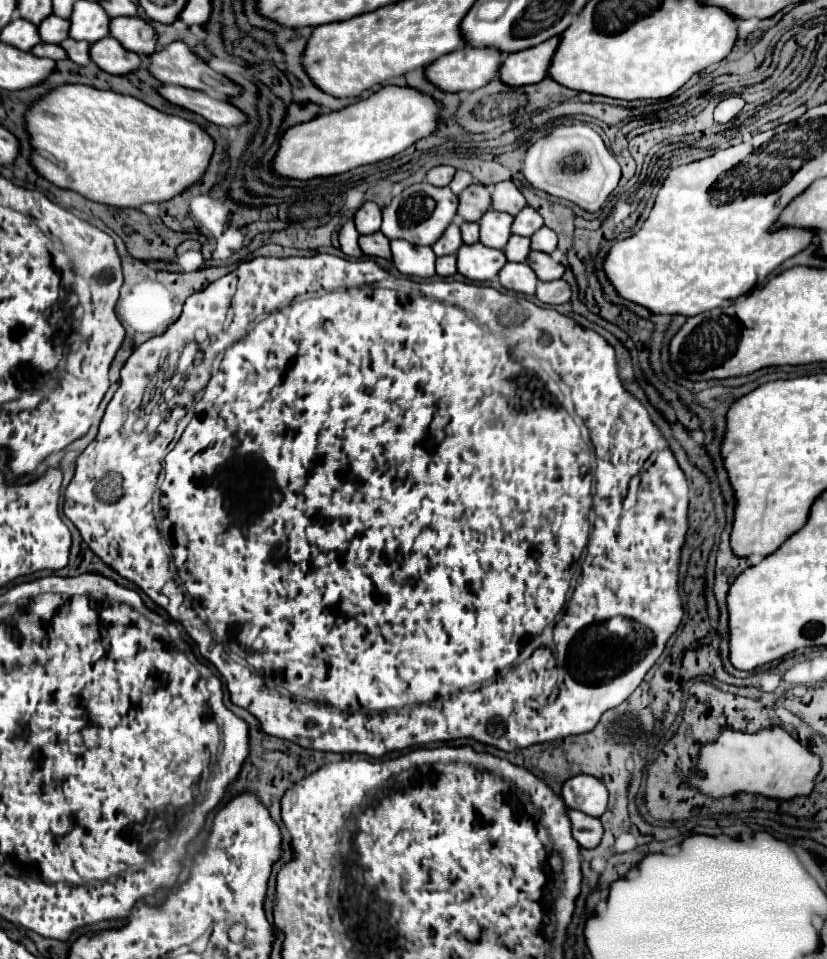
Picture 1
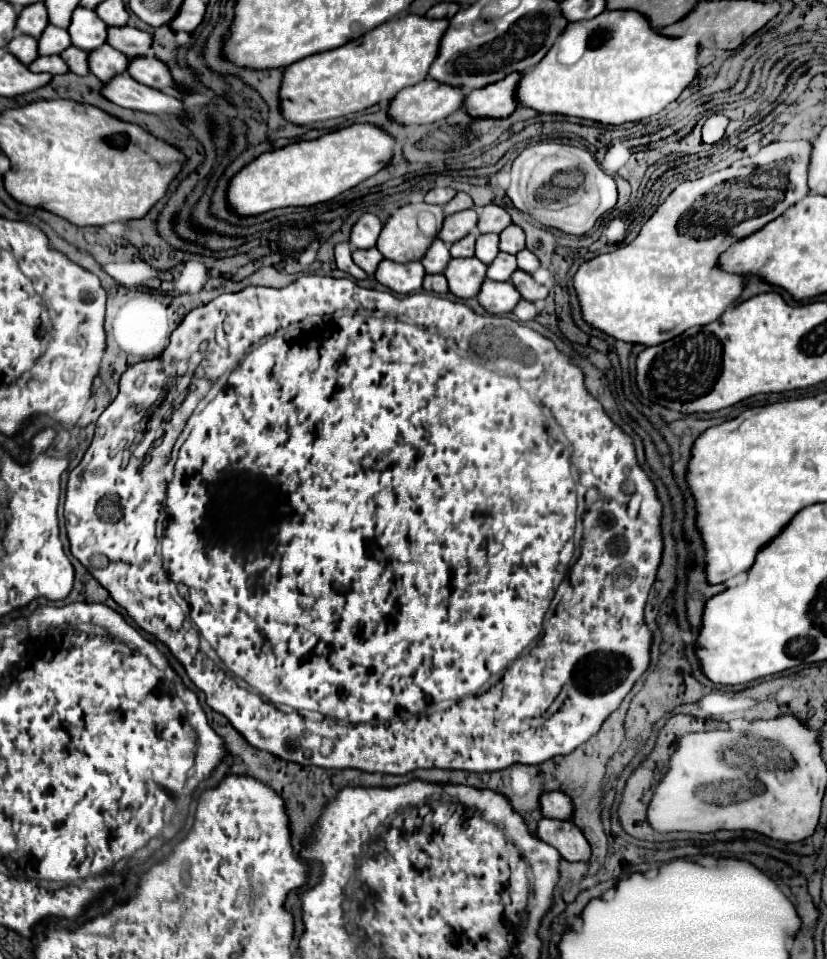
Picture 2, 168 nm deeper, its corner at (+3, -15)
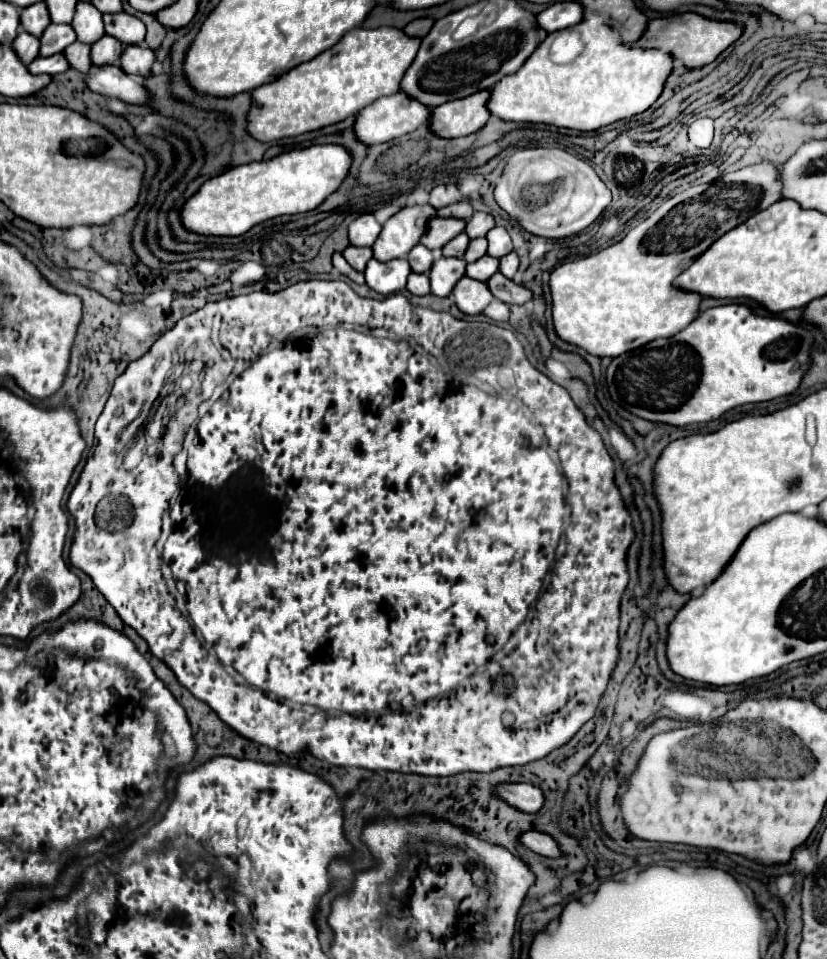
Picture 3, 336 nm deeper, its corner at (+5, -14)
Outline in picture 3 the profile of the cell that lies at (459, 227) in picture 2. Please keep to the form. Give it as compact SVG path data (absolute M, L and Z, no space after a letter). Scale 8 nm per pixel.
M435 217L429 221L427 233L421 237L421 243L429 249L441 249L445 243L455 239L461 231L465 231L465 225L467 223L463 219Z

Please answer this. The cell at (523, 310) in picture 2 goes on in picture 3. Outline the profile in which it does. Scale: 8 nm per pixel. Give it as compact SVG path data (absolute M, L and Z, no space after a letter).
M493 301L485 311L483 311L483 315L487 315L489 319L493 319L493 321L499 321L499 323L507 323L509 321L509 315L511 315L511 311L509 311L509 305L507 303L499 303L499 301Z

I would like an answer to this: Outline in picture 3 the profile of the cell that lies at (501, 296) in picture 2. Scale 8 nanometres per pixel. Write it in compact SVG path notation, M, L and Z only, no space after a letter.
M463 277L455 285L455 291L451 293L451 297L455 299L457 307L467 315L479 315L491 301L495 301L485 281L479 283L477 279L467 279L467 277Z

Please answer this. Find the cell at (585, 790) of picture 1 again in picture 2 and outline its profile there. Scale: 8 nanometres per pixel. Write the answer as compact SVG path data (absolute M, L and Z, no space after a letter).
M543 792L539 798L539 806L545 818L555 818L555 820L569 820L573 812L573 804L569 804L569 796L561 792Z

